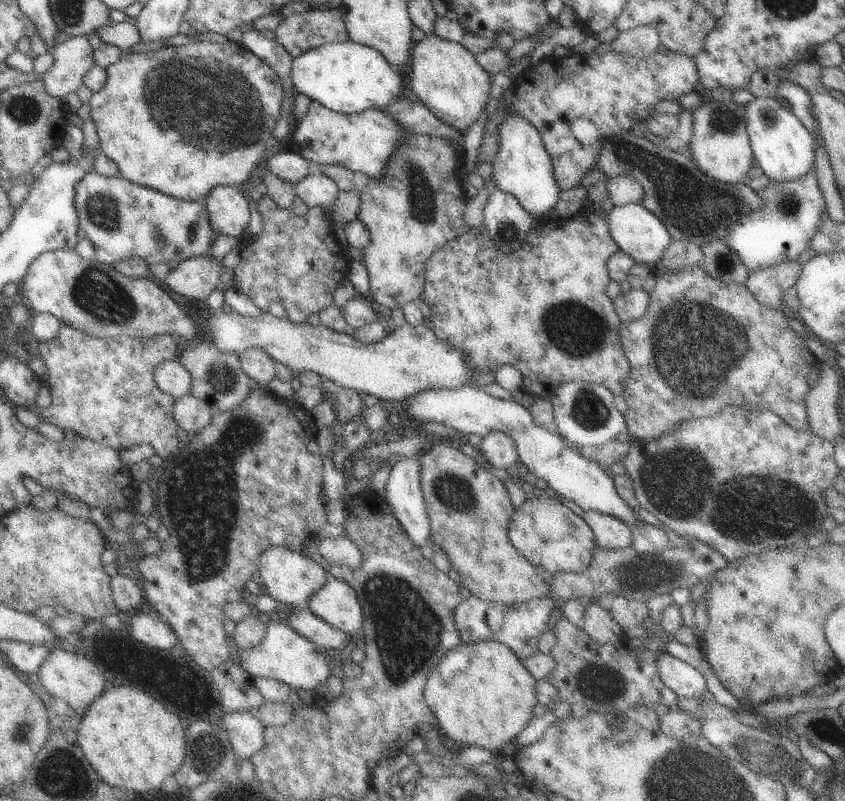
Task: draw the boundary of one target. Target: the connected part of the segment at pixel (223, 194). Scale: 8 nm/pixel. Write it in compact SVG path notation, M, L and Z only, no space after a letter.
M218 185L210 191L204 204L212 230L216 234L244 239L250 223L249 200L233 185Z

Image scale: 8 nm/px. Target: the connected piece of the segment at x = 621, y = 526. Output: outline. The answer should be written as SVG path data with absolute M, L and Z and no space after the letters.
M582 512L582 518L594 532L595 542L600 548L622 550L632 542L631 527L620 518L602 512Z

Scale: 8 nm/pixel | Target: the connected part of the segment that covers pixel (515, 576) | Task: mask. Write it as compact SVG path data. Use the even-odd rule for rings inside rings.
M444 440L422 453L420 461L420 488L426 512L431 522L430 544L444 552L456 570L459 580L472 595L483 601L507 604L526 604L530 600L548 599L553 587L554 573L528 562L508 538L510 517L515 507L504 481L498 479L488 467L482 467L456 446L456 441Z

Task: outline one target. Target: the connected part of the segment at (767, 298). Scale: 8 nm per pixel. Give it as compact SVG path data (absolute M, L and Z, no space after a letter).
M794 261L751 271L746 285L762 306L783 310L782 296L796 284L802 267L802 264Z

